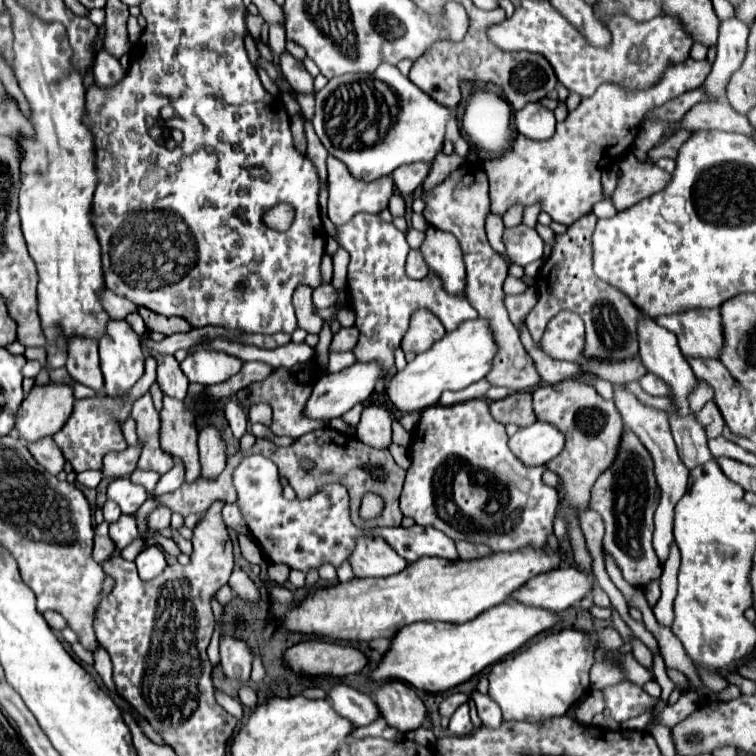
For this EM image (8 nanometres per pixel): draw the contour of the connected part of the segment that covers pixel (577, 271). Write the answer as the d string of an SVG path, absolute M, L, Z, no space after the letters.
M587 214L581 216L575 224L567 228L565 234L557 234L549 258L543 262L535 276L535 286L539 292L539 302L529 312L525 324L535 342L541 340L547 322L557 316L561 310L571 310L581 316L587 334L585 354L595 358L609 358L609 360L623 360L633 358L639 352L637 340L637 318L639 308L619 292L619 288L611 288L611 284L599 280L593 272L591 262L591 234L595 230L597 216Z

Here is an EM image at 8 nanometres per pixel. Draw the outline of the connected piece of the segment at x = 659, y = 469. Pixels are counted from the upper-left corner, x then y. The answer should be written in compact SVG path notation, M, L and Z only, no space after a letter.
M613 384L613 402L617 406L617 410L621 412L625 424L631 428L631 432L635 432L635 436L639 436L641 444L649 450L653 464L655 464L655 476L657 476L657 484L661 488L661 500L655 512L655 534L653 534L653 548L659 560L667 560L669 556L669 544L673 542L673 514L675 514L675 504L679 502L679 498L687 492L687 478L689 478L689 470L685 468L685 464L681 462L671 430L669 430L669 422L667 416L663 416L663 412L645 406L643 402L639 402L623 384Z

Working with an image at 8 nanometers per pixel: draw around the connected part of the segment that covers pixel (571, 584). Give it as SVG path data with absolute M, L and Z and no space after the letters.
M577 566L555 568L551 572L533 576L529 584L523 584L523 588L519 588L519 592L515 592L511 598L535 608L561 612L591 594L593 586L595 580Z

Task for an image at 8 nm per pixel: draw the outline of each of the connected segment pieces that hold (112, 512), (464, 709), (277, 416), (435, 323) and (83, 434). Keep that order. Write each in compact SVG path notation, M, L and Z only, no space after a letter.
M107 500L103 504L103 516L105 516L107 522L115 522L121 516L121 510L119 510L119 506L113 500Z
M461 704L455 710L455 714L451 716L451 722L449 722L449 730L457 736L467 736L473 732L473 724L469 718L469 704Z
M313 356L311 360L307 360L303 364L297 364L293 368L277 368L277 370L273 370L273 374L267 380L255 382L255 384L239 390L235 396L237 396L237 400L239 400L239 404L243 408L249 408L249 406L259 404L259 402L269 404L273 408L273 422L271 422L273 434L299 438L299 436L303 436L307 432L313 432L313 430L323 428L323 422L309 422L309 420L305 420L301 416L303 406L305 406L307 398L311 396L313 384L317 382L317 376L319 374L321 374L321 364L317 362L317 356Z
M419 310L411 316L411 324L401 346L405 352L419 354L431 348L431 344L435 344L435 340L441 340L443 336L445 336L445 328L441 320L433 312Z
M147 356L145 362L145 376L135 384L135 388L122 397L111 398L107 394L97 394L93 398L83 398L75 402L75 410L71 418L65 422L65 426L53 436L57 446L61 448L65 460L71 462L73 470L79 474L83 470L99 470L101 460L107 452L113 450L125 450L127 442L121 432L121 424L129 418L133 408L133 402L143 396L143 392L149 390L149 384L155 380L155 360Z

